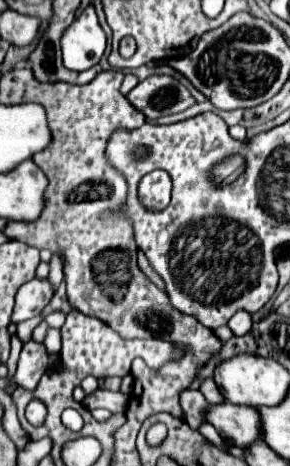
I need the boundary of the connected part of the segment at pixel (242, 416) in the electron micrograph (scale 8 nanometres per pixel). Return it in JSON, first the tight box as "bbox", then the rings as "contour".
{"bbox":[203,402,259,448],"contour":[[[221,402],[217,406],[207,406],[203,412],[205,422],[213,424],[221,438],[229,440],[233,446],[245,448],[259,436],[259,414],[251,406],[235,406]]]}

